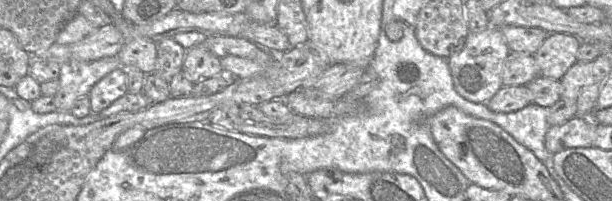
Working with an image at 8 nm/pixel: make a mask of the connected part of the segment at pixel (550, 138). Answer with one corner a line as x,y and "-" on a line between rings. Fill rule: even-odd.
574,117
552,126
545,135
545,147
552,154
568,148
594,147
596,124
589,118

